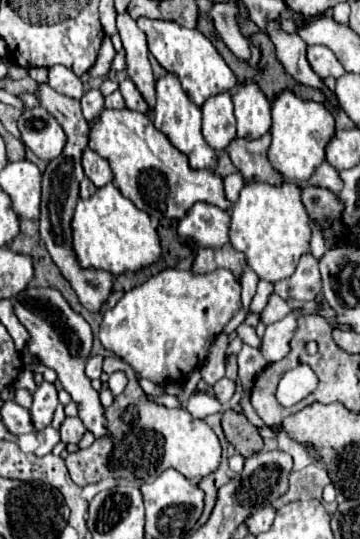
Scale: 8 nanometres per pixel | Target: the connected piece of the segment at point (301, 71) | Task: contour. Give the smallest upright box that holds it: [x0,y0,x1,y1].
[267,23,339,109]

